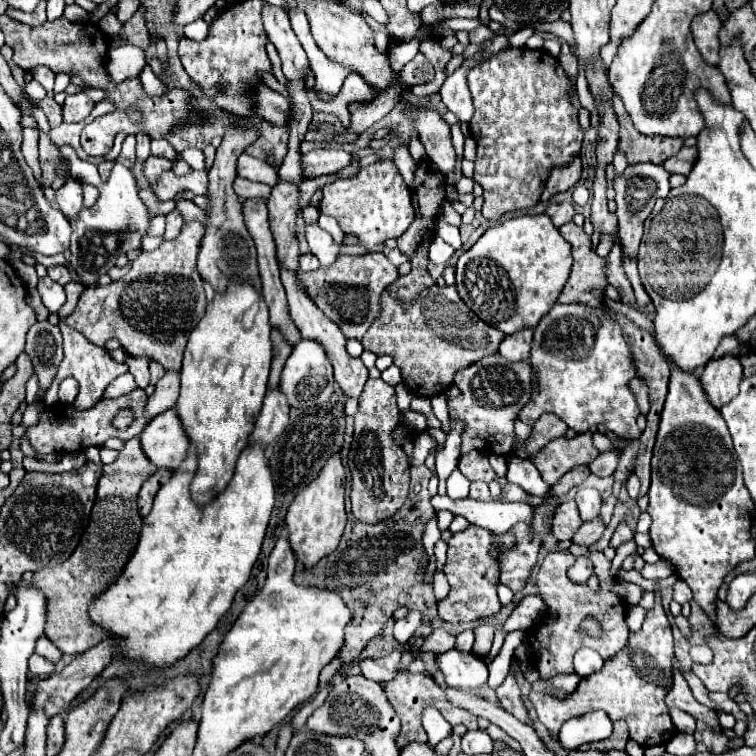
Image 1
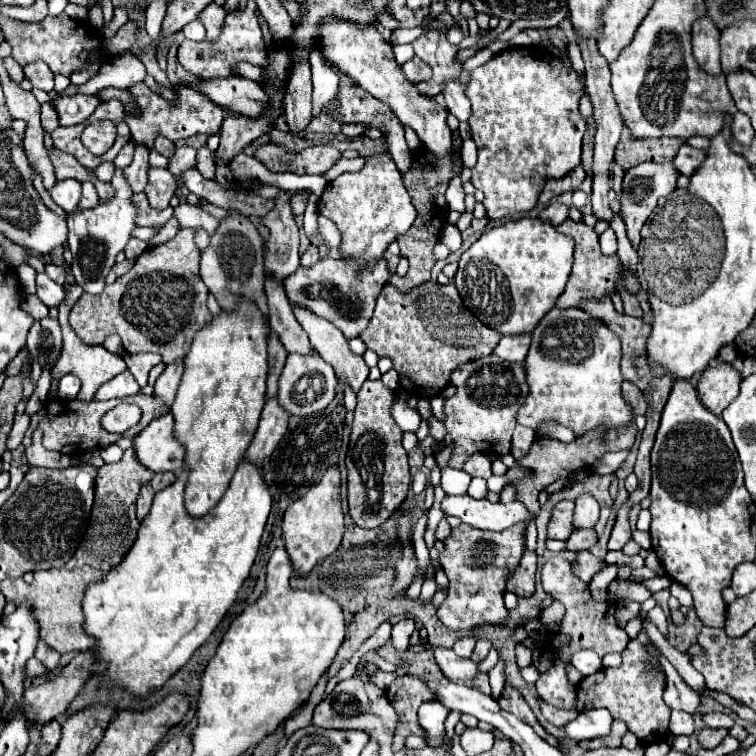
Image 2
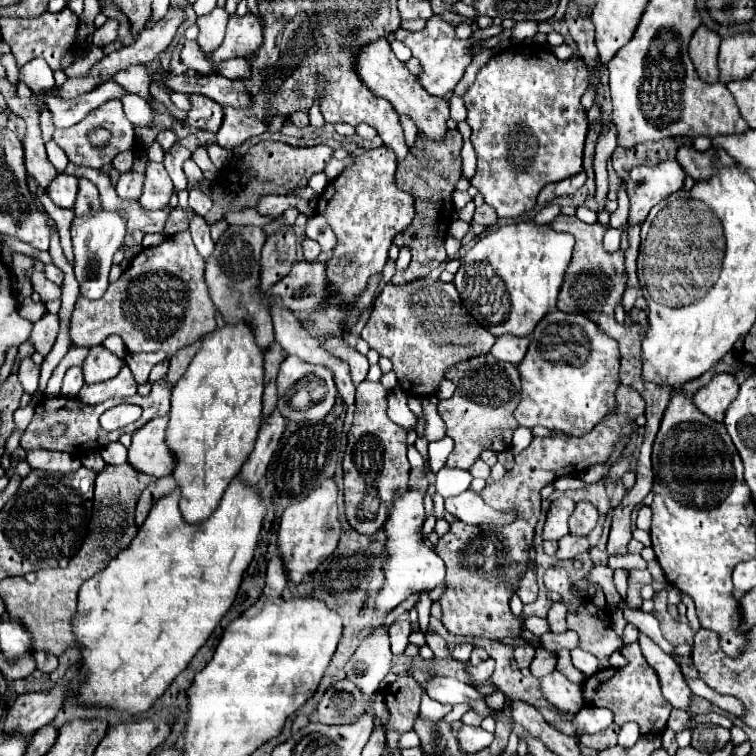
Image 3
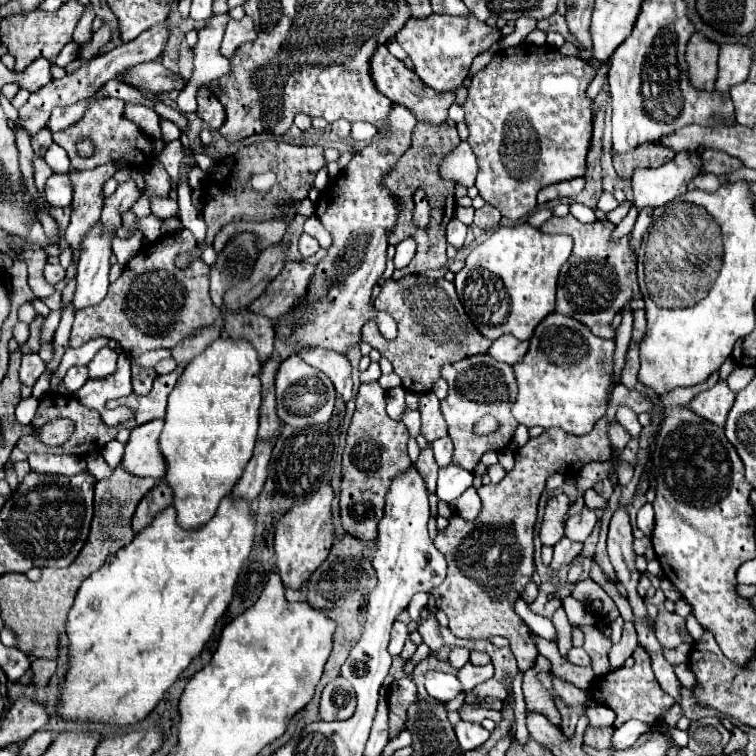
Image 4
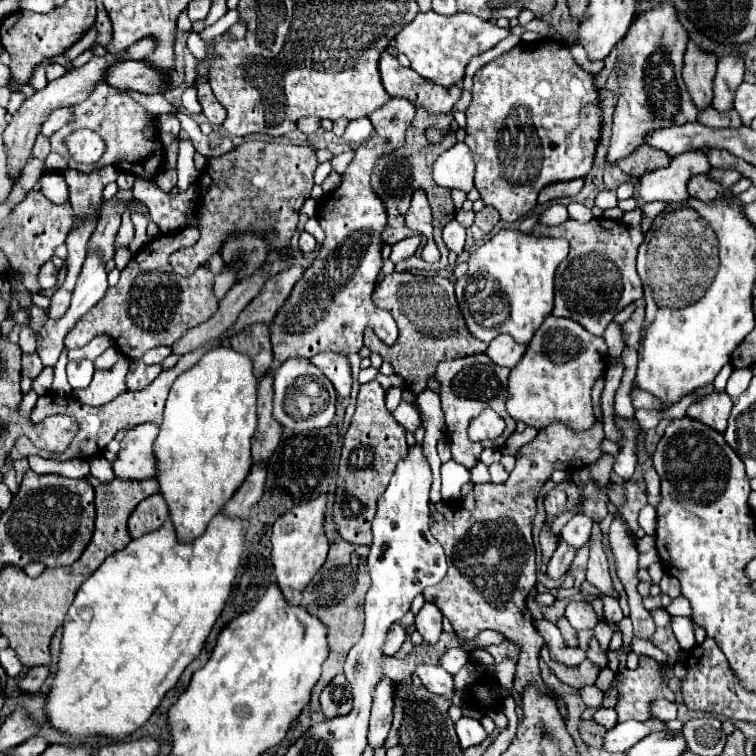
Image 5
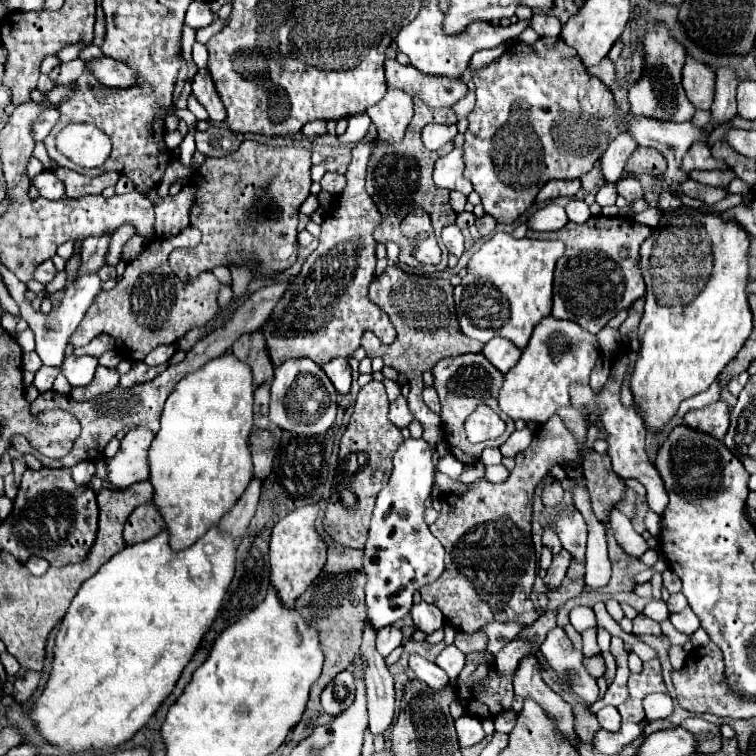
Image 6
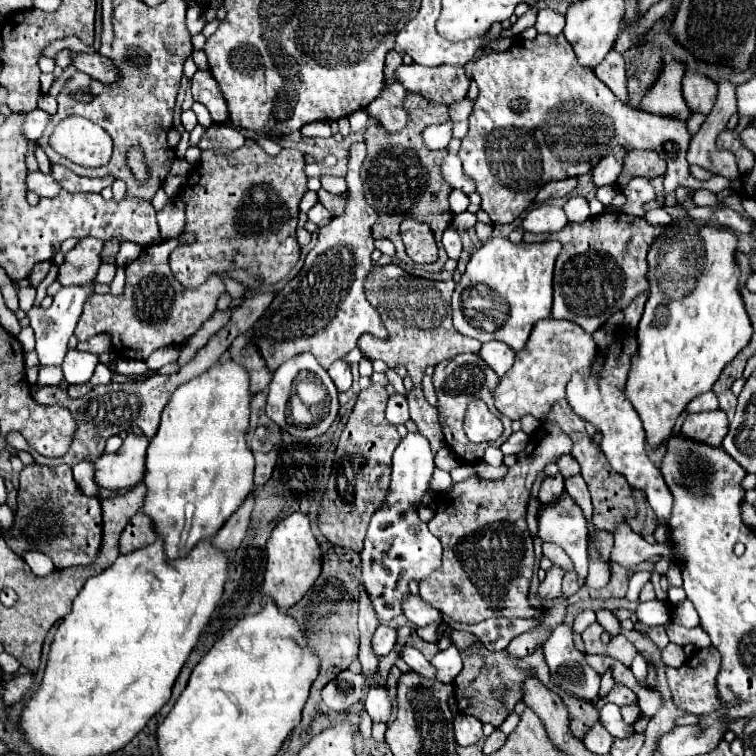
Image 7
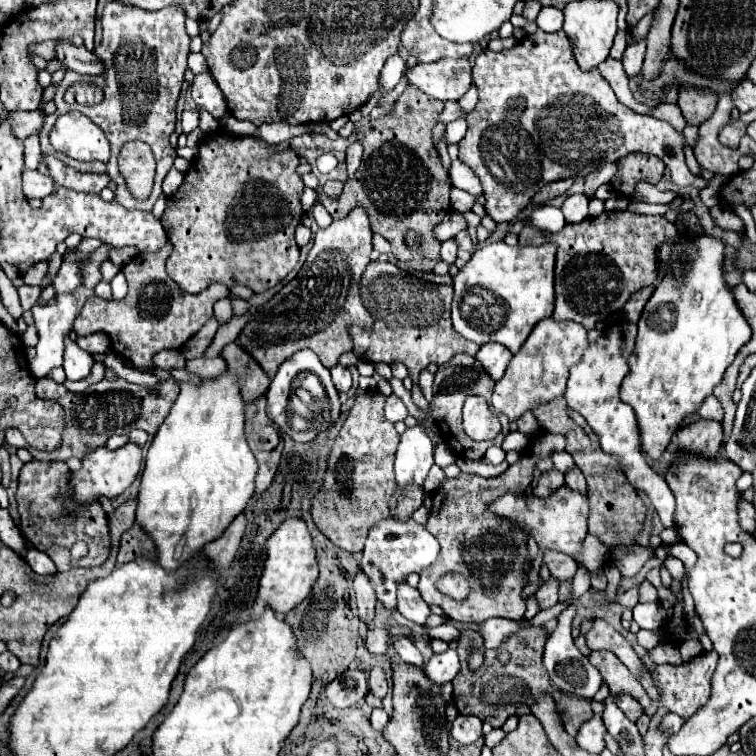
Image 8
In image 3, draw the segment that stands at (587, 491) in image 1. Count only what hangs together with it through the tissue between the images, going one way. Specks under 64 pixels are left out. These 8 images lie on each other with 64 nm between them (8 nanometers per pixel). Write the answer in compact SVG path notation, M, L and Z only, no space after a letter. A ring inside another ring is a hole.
M582 500L576 504L576 510L572 512L572 516L568 520L570 534L588 536L588 532L596 526L596 522L598 522L598 510L590 502Z

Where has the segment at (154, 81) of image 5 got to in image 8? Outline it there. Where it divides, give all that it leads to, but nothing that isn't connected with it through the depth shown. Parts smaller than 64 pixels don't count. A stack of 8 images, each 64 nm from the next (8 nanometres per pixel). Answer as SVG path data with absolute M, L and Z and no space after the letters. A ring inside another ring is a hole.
M60 40L56 44L54 54L56 54L54 58L60 60L68 70L72 68L74 72L92 74L92 76L98 76L98 74L104 72L102 62L92 52L88 52L84 46L74 46L68 40Z

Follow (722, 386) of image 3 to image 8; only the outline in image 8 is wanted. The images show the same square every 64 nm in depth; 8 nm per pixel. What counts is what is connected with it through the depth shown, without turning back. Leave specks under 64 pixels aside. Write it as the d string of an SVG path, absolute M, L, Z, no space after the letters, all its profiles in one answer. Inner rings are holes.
M700 420L676 432L678 450L696 452L698 456L708 456L708 458L714 458L718 454L722 440L724 440L722 424L712 420Z

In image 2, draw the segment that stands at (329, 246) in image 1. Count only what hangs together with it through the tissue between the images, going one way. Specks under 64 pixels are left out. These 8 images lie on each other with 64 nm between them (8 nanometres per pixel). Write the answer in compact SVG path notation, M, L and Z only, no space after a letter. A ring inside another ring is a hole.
M310 194L308 206L306 206L306 210L304 210L304 230L306 230L306 236L310 238L310 242L320 248L320 256L324 258L324 256L328 254L328 248L316 238L316 218L318 218L316 204L318 204L318 196L316 196L316 194Z

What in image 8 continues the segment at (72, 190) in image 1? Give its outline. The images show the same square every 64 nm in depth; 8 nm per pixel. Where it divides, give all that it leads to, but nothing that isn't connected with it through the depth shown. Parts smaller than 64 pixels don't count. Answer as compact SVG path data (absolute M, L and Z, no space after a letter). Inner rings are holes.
M24 170L22 176L22 188L26 198L44 198L48 194L52 194L54 188L54 180L46 174L40 174L38 170Z

